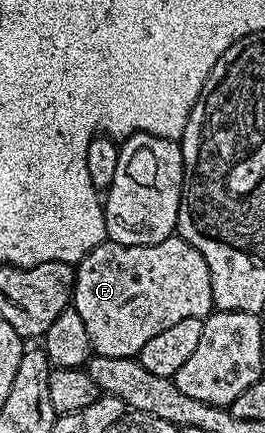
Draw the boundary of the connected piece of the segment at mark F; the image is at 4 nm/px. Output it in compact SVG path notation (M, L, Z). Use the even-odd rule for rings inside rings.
M179 235L170 236L162 243L153 245L123 245L106 239L83 257L75 270L71 308L82 315L82 323L86 327L86 335L90 335L93 350L102 355L136 357L149 339L166 331L166 327L174 327L174 323L181 319L203 319L214 309L206 259Z

